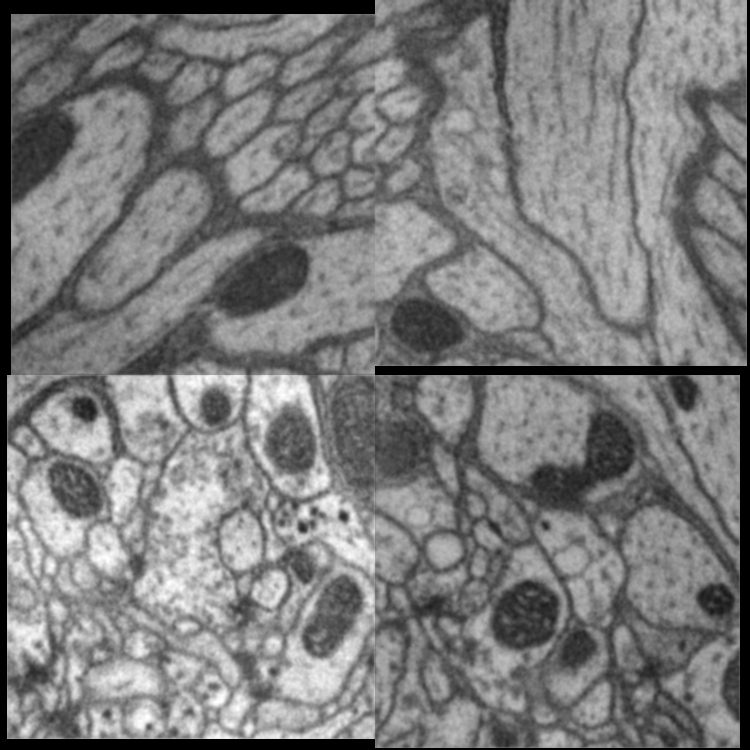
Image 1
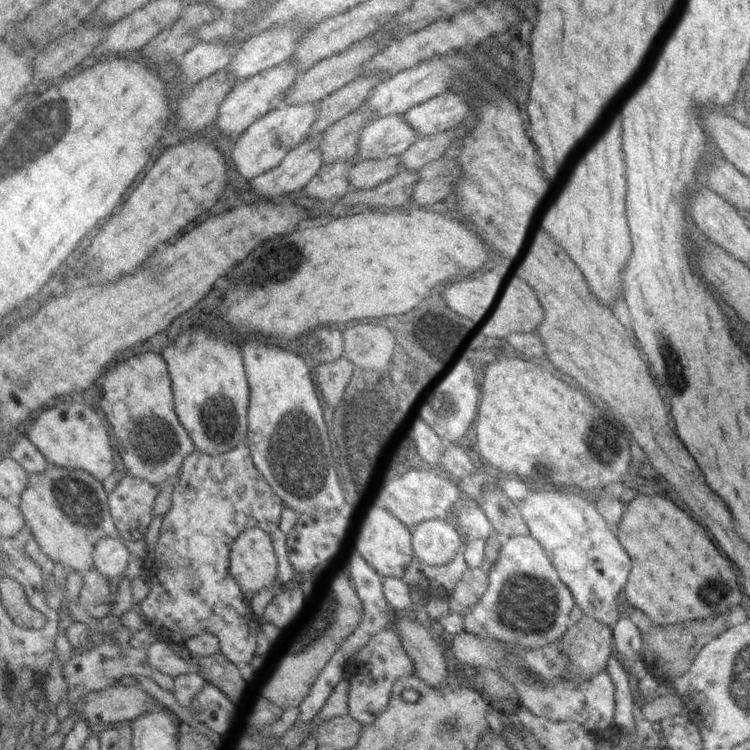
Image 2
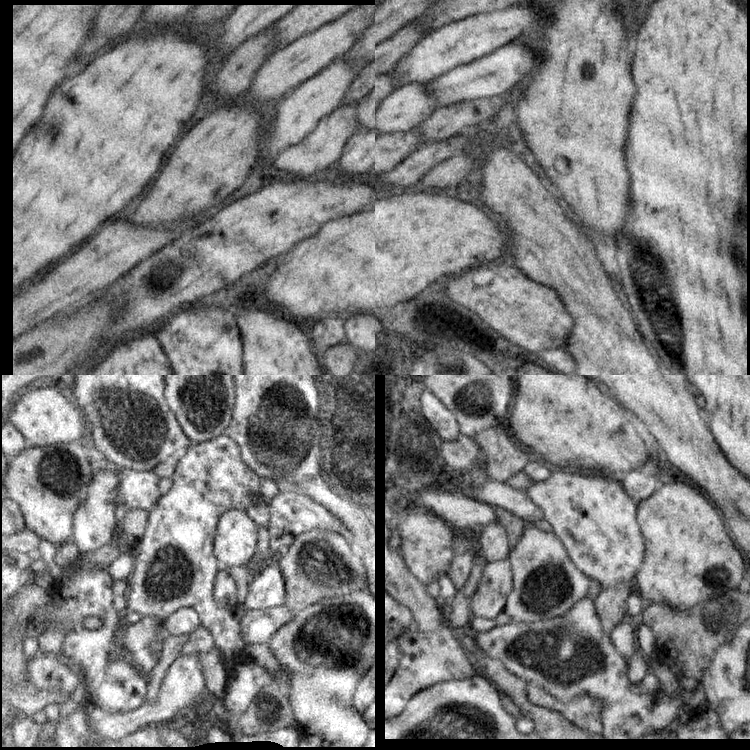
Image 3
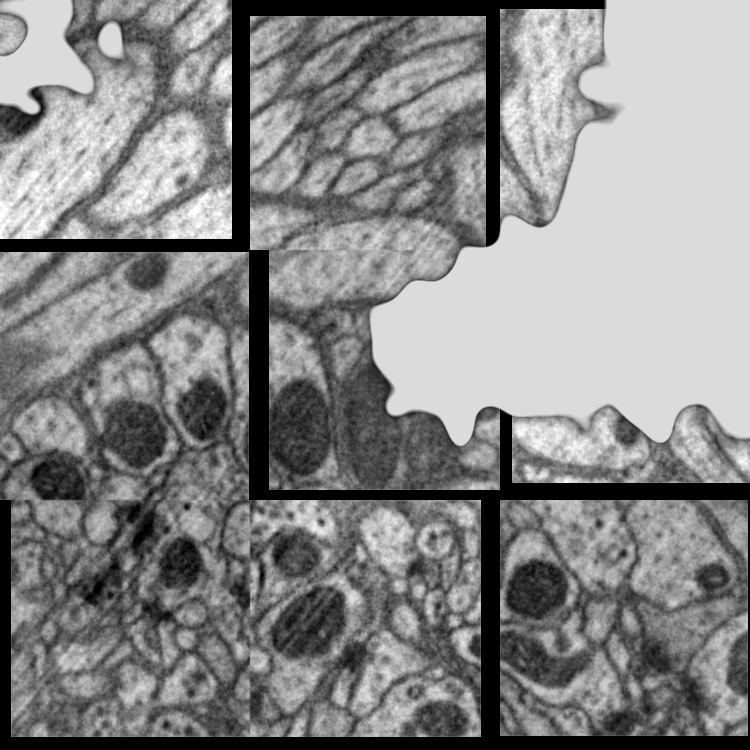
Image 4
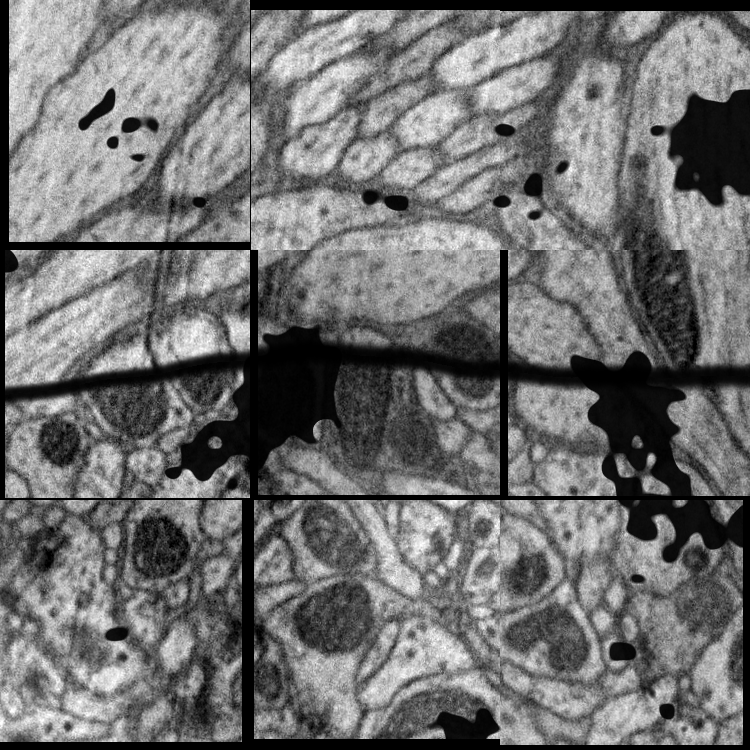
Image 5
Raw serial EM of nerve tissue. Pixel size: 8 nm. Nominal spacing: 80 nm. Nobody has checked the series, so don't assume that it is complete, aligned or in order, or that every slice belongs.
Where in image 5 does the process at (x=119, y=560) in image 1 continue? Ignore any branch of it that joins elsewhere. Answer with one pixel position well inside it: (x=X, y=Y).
(x=98, y=491)

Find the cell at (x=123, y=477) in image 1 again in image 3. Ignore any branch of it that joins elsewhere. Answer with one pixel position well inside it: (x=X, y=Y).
(x=137, y=490)

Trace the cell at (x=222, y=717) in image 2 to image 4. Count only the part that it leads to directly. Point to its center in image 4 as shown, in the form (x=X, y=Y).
(x=192, y=682)

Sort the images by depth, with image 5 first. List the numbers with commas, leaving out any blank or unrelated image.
5, 3, 4, 2, 1

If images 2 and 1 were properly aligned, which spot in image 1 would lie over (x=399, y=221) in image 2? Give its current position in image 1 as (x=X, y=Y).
(x=386, y=206)

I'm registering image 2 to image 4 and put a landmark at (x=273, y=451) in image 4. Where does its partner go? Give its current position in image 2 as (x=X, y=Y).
(x=270, y=471)

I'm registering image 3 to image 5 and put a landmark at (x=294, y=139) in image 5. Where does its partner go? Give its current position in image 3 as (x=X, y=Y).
(x=306, y=126)

